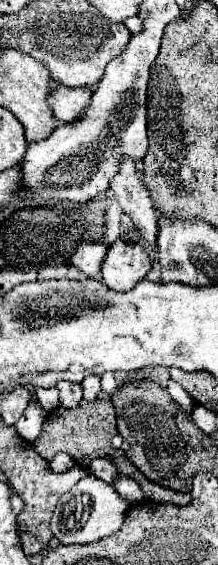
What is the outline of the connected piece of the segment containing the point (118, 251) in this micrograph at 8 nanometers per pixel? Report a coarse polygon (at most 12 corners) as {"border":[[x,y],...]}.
{"border":[[116,240],[102,264],[108,288],[144,280],[152,258],[142,244]]}

